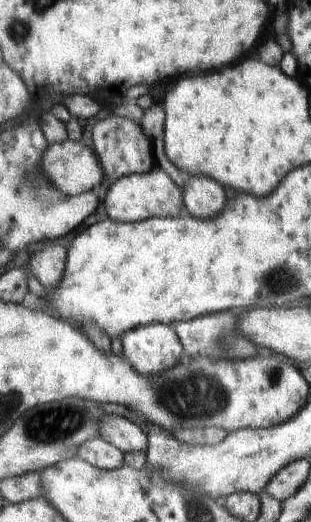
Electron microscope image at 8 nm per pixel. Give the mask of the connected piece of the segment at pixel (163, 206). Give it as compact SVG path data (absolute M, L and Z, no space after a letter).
M155 166L150 172L120 177L111 182L105 197L107 215L113 221L140 222L154 217L176 218L182 216L182 194L165 172Z

